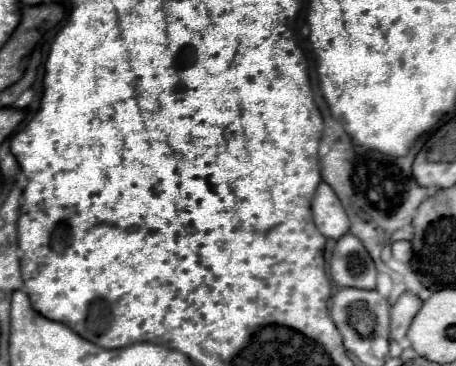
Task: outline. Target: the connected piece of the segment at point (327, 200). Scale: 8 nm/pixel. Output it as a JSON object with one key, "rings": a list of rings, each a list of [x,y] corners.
{"rings":[[[321,182],[317,186],[317,192],[311,202],[311,210],[313,210],[315,226],[325,238],[337,240],[347,232],[347,228],[349,228],[347,212],[343,208],[341,200],[337,198],[335,190],[329,184]]]}

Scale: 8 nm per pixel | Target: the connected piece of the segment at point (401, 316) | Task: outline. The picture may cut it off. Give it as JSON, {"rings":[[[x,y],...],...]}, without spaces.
{"rings":[[[405,292],[391,308],[391,340],[399,342],[405,338],[407,328],[415,314],[421,308],[421,300],[409,292]]]}

